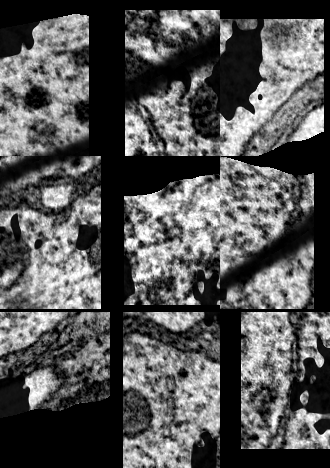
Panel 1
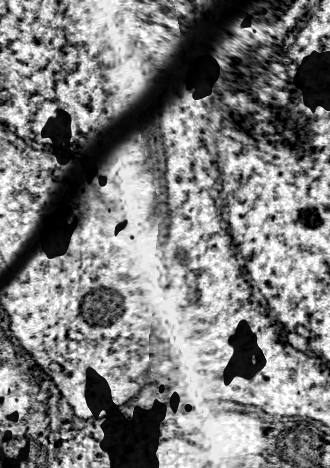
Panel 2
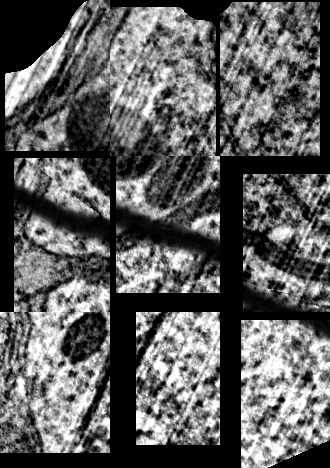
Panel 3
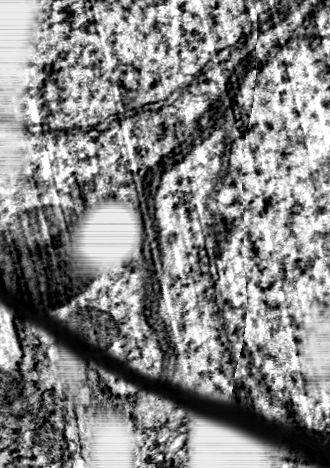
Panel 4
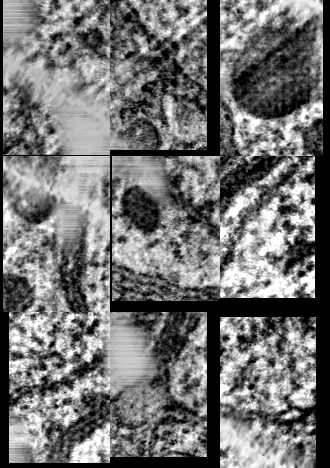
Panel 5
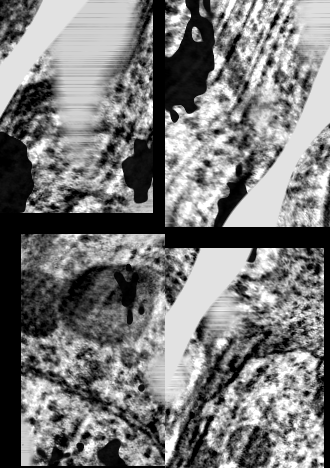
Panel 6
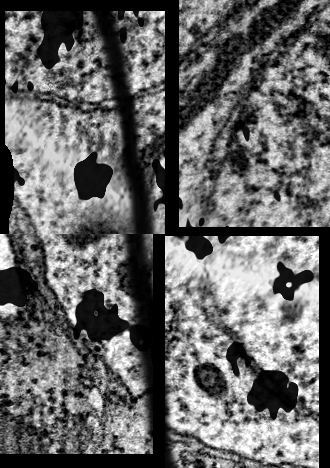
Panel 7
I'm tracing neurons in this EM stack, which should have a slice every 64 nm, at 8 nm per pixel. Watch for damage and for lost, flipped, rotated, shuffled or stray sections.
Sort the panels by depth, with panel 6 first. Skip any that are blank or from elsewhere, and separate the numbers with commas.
6, 2, 1, 7, 5, 3, 4

